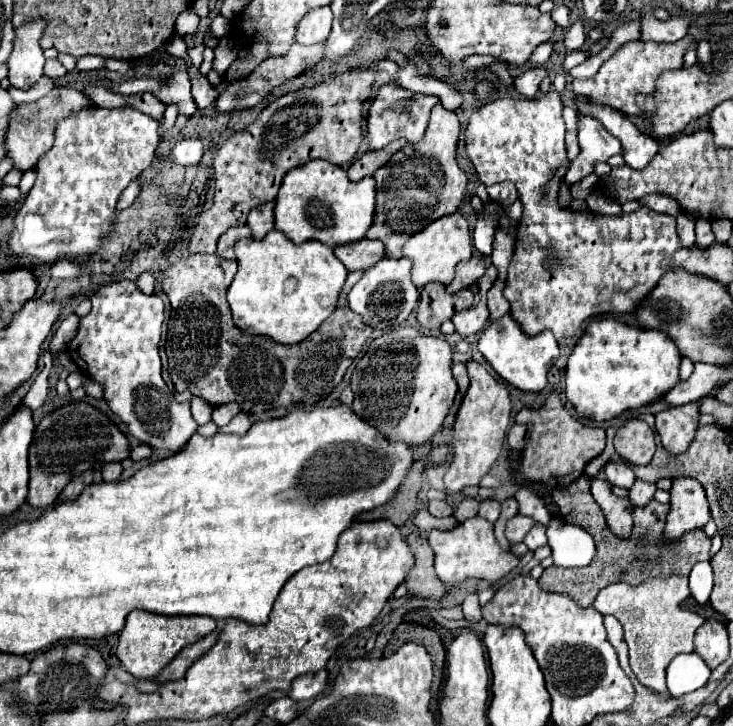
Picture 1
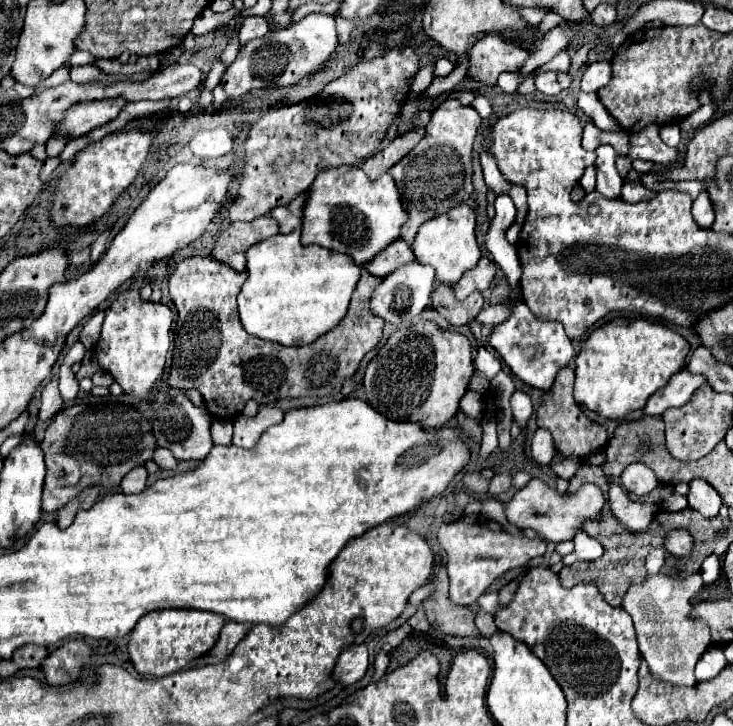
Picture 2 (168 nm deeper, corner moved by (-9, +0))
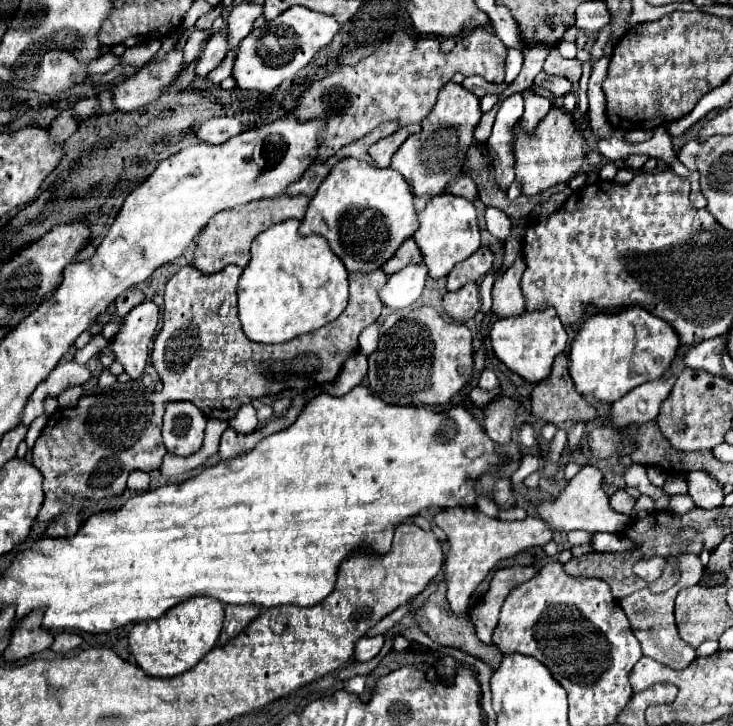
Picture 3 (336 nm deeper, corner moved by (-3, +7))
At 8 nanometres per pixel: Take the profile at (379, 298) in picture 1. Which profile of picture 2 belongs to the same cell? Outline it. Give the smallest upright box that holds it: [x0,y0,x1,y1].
[372,262,434,324]

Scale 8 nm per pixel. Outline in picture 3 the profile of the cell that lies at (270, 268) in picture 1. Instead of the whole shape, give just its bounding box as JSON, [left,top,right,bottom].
[238,219,348,343]

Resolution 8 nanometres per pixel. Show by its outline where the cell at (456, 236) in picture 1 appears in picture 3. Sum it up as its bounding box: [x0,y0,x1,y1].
[412,193,480,279]

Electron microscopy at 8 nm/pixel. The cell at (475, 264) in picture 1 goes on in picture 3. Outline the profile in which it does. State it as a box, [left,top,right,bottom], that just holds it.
[448,247,492,291]

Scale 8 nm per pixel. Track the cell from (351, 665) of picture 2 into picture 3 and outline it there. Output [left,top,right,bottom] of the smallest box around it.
[354,635,384,661]

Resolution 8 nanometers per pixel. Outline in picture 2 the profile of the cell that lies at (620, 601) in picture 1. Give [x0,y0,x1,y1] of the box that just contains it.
[622,572,710,686]

